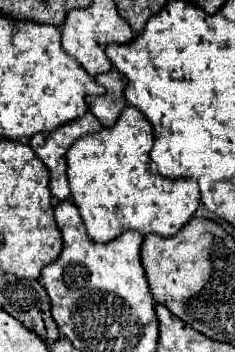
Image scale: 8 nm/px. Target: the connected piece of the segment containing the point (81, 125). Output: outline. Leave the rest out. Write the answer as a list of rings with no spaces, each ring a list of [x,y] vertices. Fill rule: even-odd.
[[[88,111],[84,117],[74,119],[54,129],[52,133],[38,133],[30,139],[32,151],[38,159],[44,161],[50,171],[50,191],[58,201],[70,199],[70,187],[66,181],[66,151],[76,139],[88,133],[96,133],[100,129],[100,121]]]

